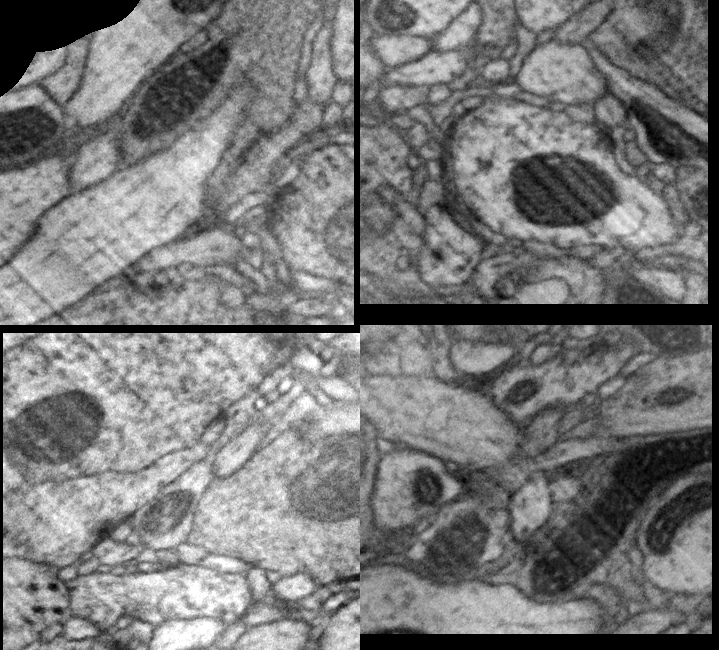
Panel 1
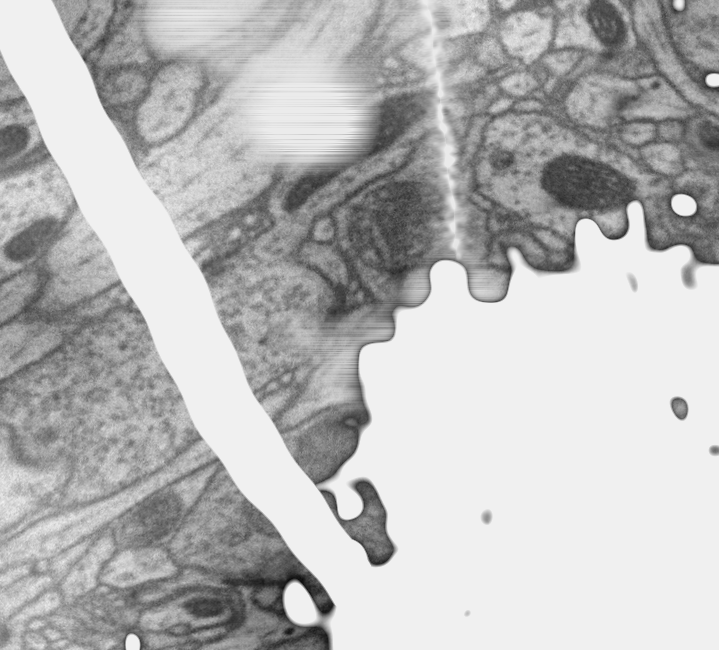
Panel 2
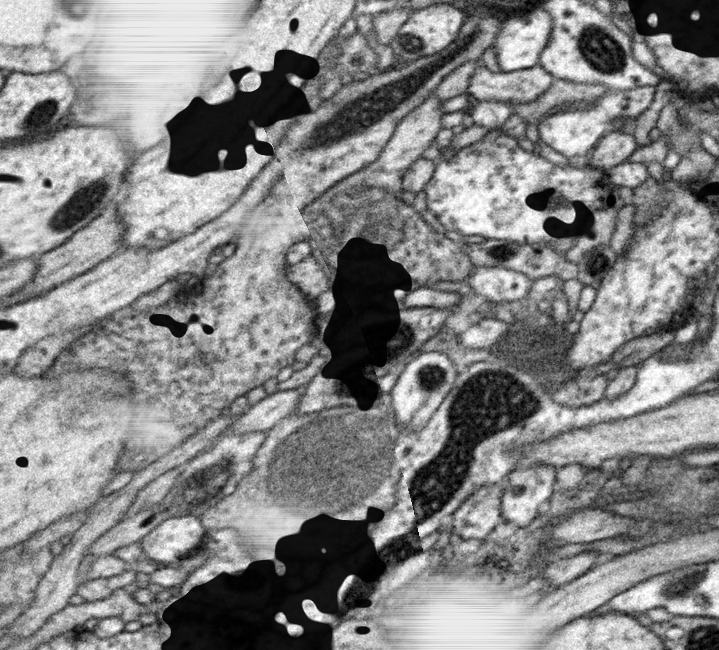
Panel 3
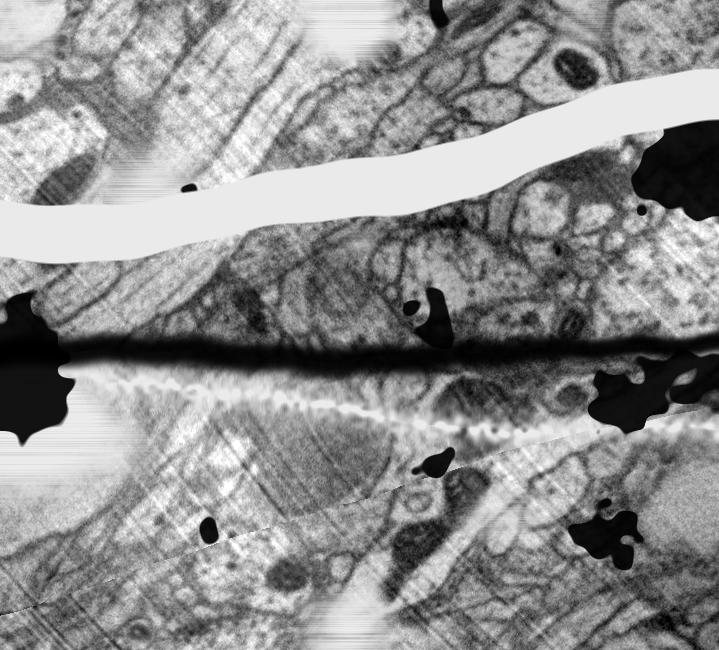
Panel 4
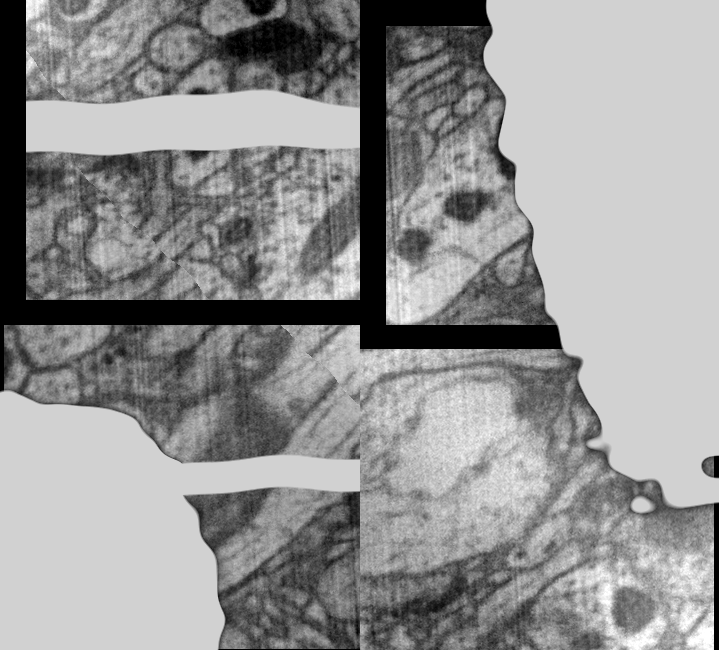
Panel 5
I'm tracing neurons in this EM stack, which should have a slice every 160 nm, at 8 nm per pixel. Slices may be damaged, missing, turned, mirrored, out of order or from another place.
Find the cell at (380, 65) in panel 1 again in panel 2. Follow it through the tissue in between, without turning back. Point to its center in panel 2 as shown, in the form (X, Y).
(418, 53)

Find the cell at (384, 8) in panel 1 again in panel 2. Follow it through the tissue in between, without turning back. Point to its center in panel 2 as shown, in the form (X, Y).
(466, 7)

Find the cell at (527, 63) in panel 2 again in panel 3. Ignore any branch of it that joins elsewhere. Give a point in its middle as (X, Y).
(520, 44)

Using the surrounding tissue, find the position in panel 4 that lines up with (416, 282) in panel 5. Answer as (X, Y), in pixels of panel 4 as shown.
(408, 561)

